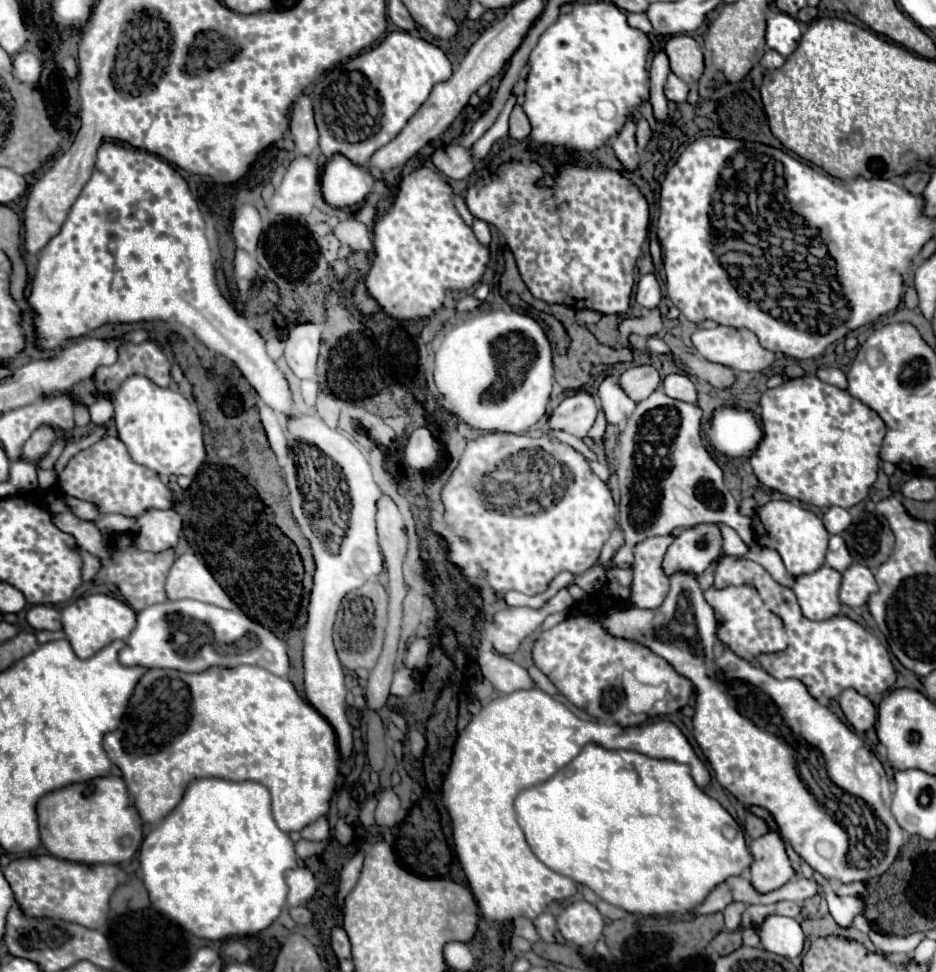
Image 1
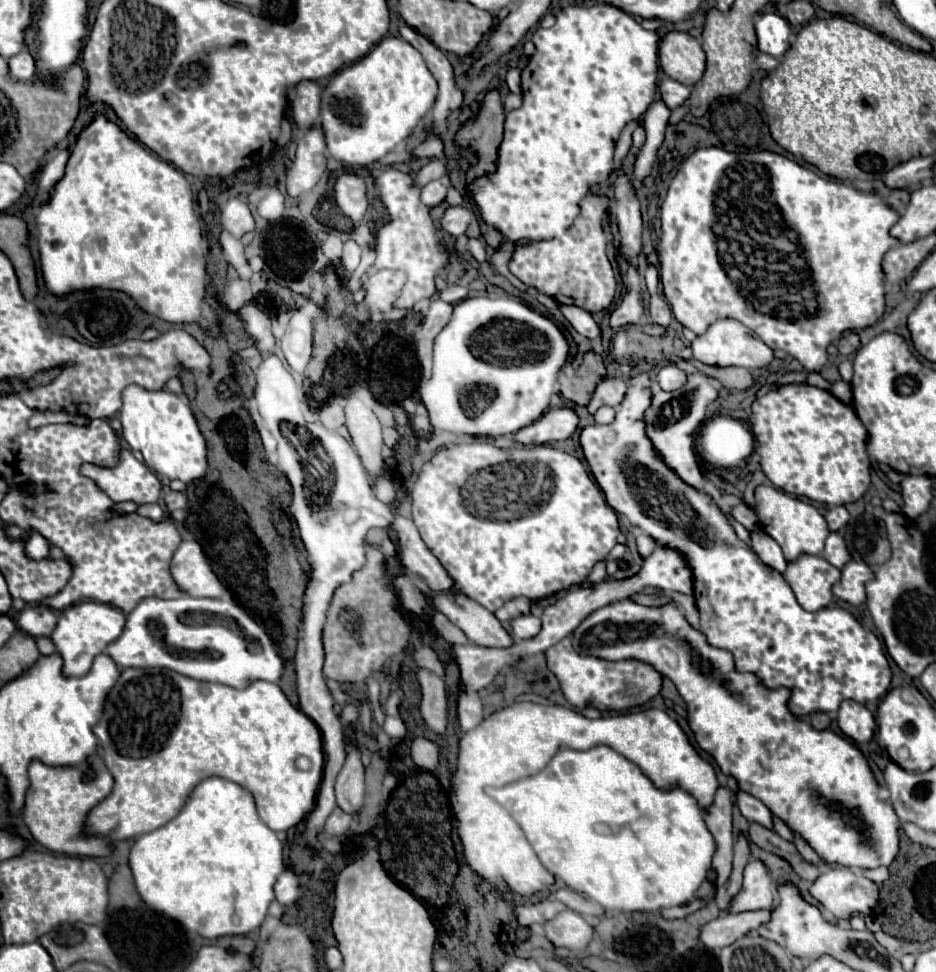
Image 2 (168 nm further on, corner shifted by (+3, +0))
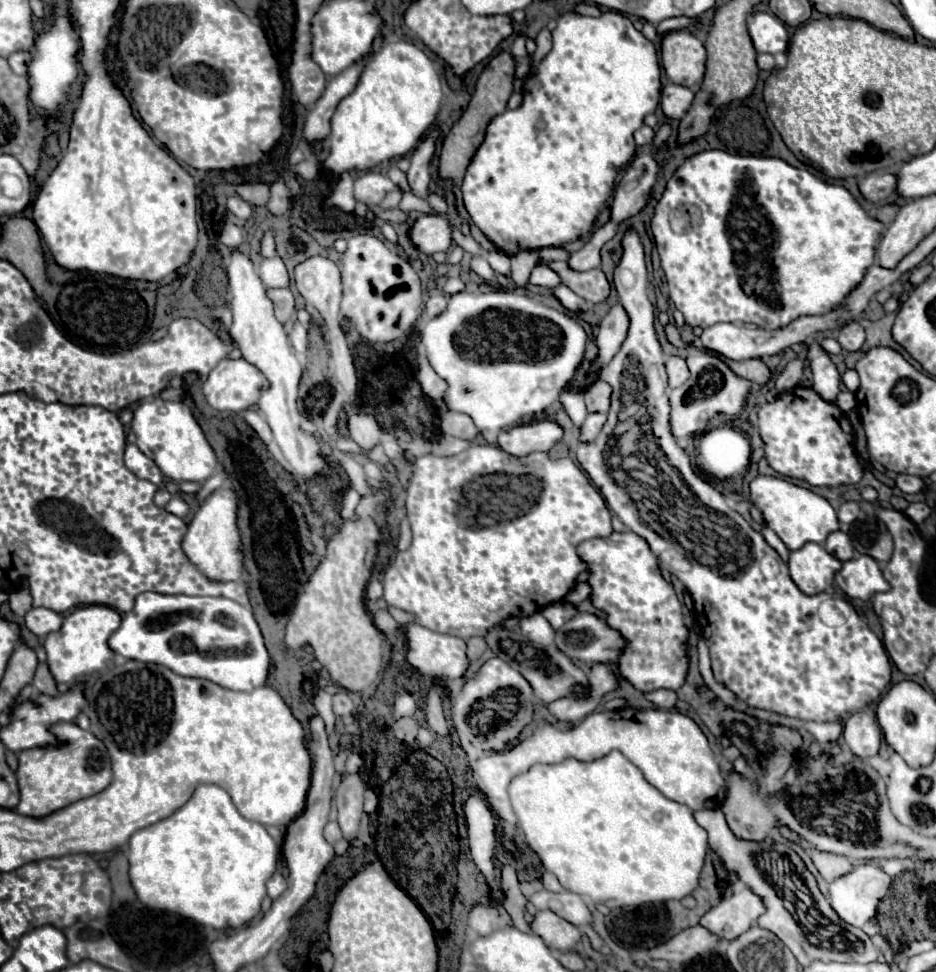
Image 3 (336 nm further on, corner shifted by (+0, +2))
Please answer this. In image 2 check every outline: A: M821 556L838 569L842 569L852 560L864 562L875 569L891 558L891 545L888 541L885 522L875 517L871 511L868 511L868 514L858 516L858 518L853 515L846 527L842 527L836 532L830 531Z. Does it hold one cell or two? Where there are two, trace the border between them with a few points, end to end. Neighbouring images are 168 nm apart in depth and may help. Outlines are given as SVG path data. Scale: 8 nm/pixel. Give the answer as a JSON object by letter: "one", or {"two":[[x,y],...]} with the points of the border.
{"A":{"two":[[839,531],[845,545],[852,559]]}}

